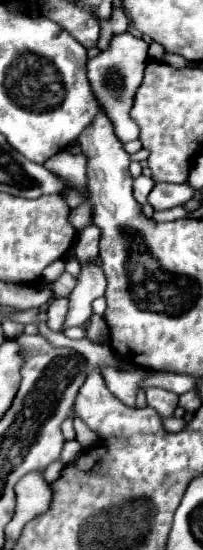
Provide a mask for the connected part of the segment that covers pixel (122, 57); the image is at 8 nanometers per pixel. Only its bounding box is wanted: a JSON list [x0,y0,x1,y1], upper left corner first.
[87,34,147,142]

